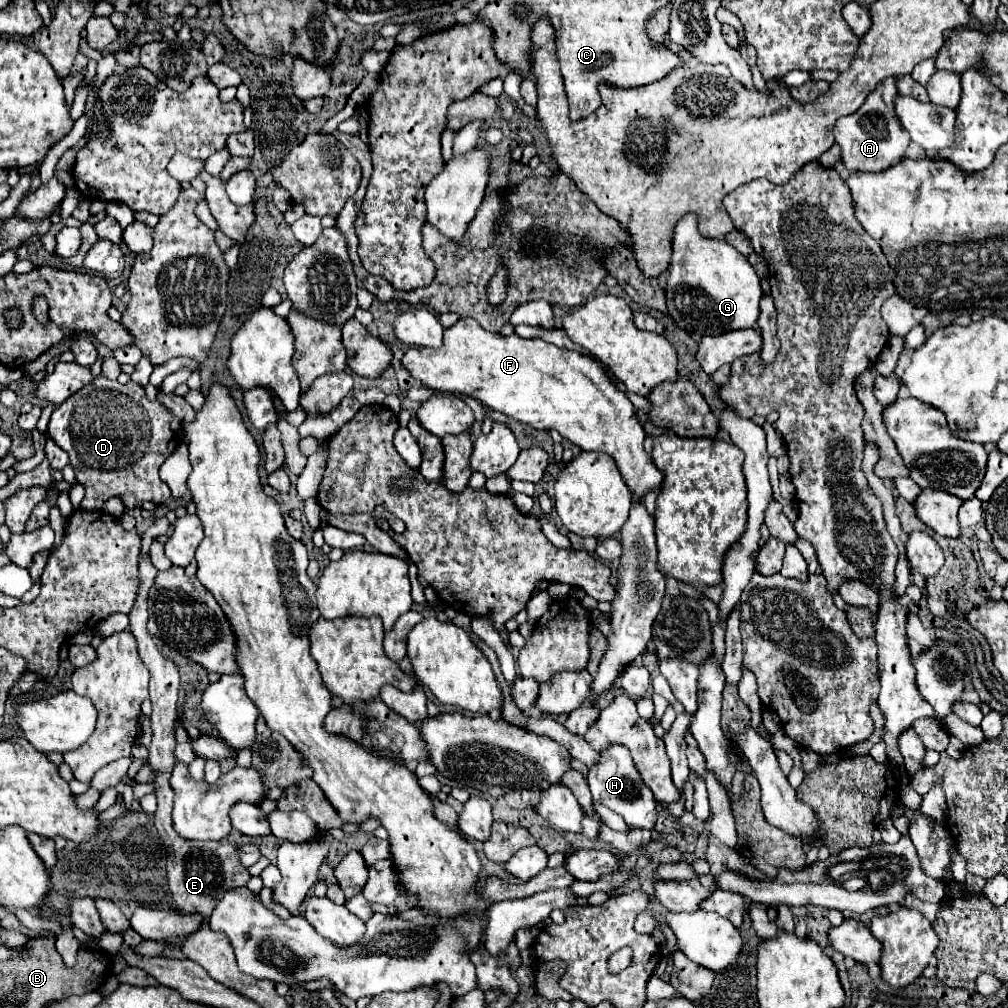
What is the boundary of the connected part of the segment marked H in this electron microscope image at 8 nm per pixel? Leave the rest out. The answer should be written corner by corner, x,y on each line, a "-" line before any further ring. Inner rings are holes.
608,745
604,753
600,753
600,759
596,761
596,765
588,769
588,785
590,785
594,801
622,815
630,827
654,829
656,799
652,795
652,789
648,789
644,781
640,781
640,773
636,773
632,755
628,753
628,749
624,749
624,745

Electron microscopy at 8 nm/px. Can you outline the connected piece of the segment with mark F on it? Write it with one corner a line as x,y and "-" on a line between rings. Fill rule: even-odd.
466,317
444,331
442,347
408,349
402,357
402,367
422,387
474,397
484,407
534,429
556,429
582,451
608,453
616,461
634,499
642,499
646,491
662,485
662,471
642,447
644,429
634,405
594,357
560,349
542,339
522,339
516,333
510,337
490,333
478,321

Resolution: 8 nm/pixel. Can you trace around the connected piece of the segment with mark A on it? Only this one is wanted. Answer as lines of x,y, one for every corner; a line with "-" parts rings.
888,77
880,81
880,85
876,85
876,89
866,97
858,111
836,121
836,143
842,147
842,163
850,171
884,171
904,159
906,149
910,145
910,137
900,125
900,119
896,117
896,97
896,77

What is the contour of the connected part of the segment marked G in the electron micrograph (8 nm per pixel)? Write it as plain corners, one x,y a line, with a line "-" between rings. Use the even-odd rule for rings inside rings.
688,213
682,221
678,221
674,231
666,297
670,317
678,323
678,327
688,333
720,335
756,325
762,289
748,259
724,239
702,237
696,229
696,215

